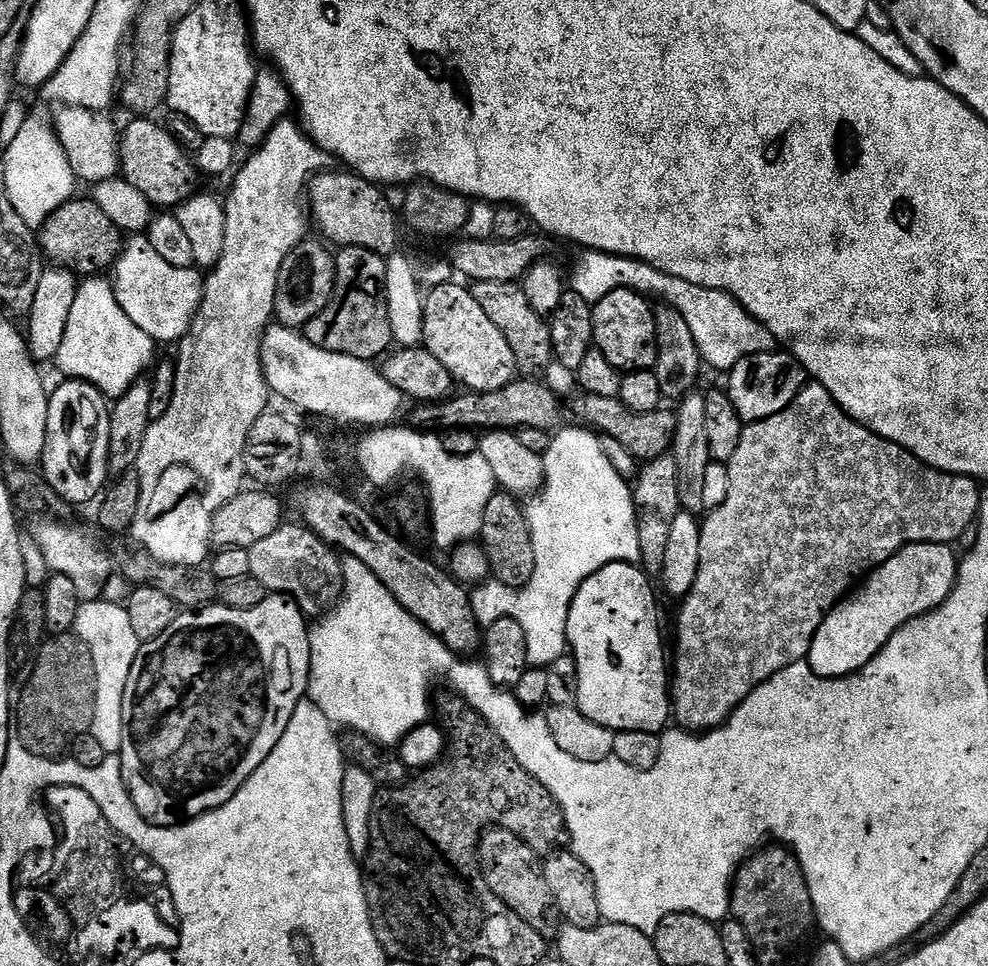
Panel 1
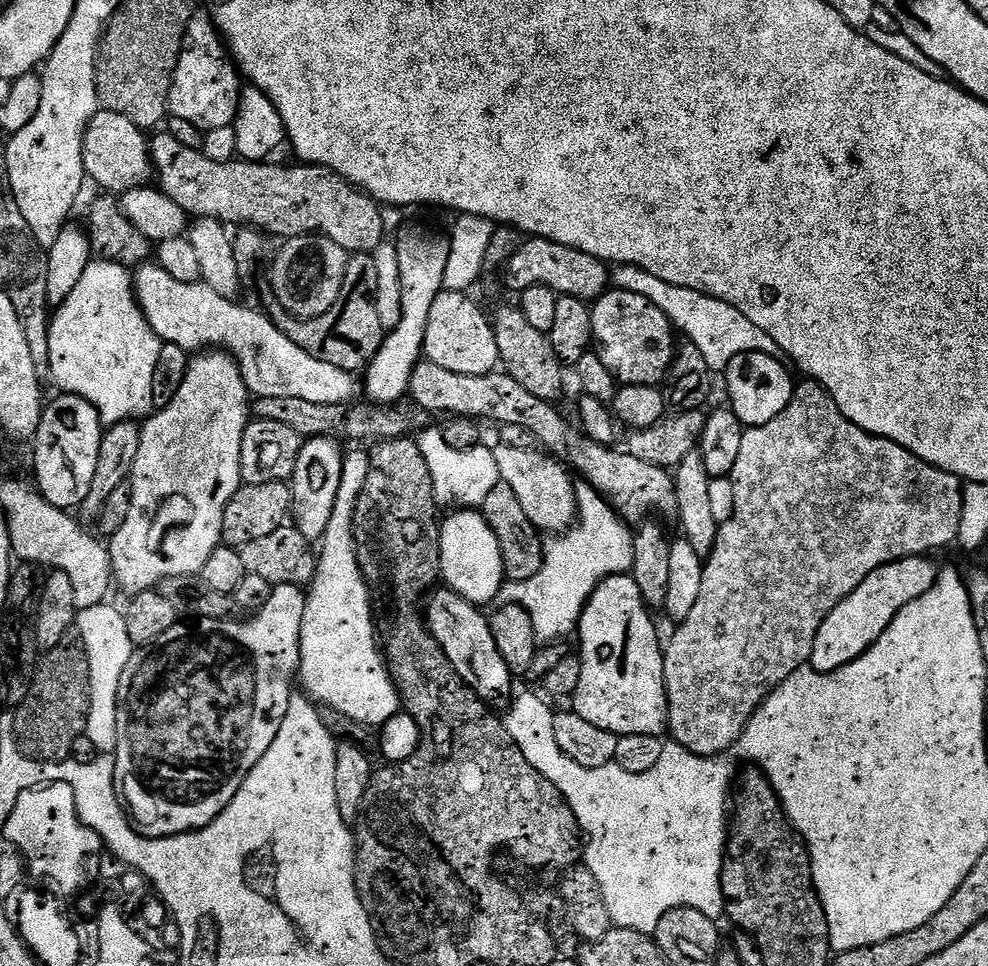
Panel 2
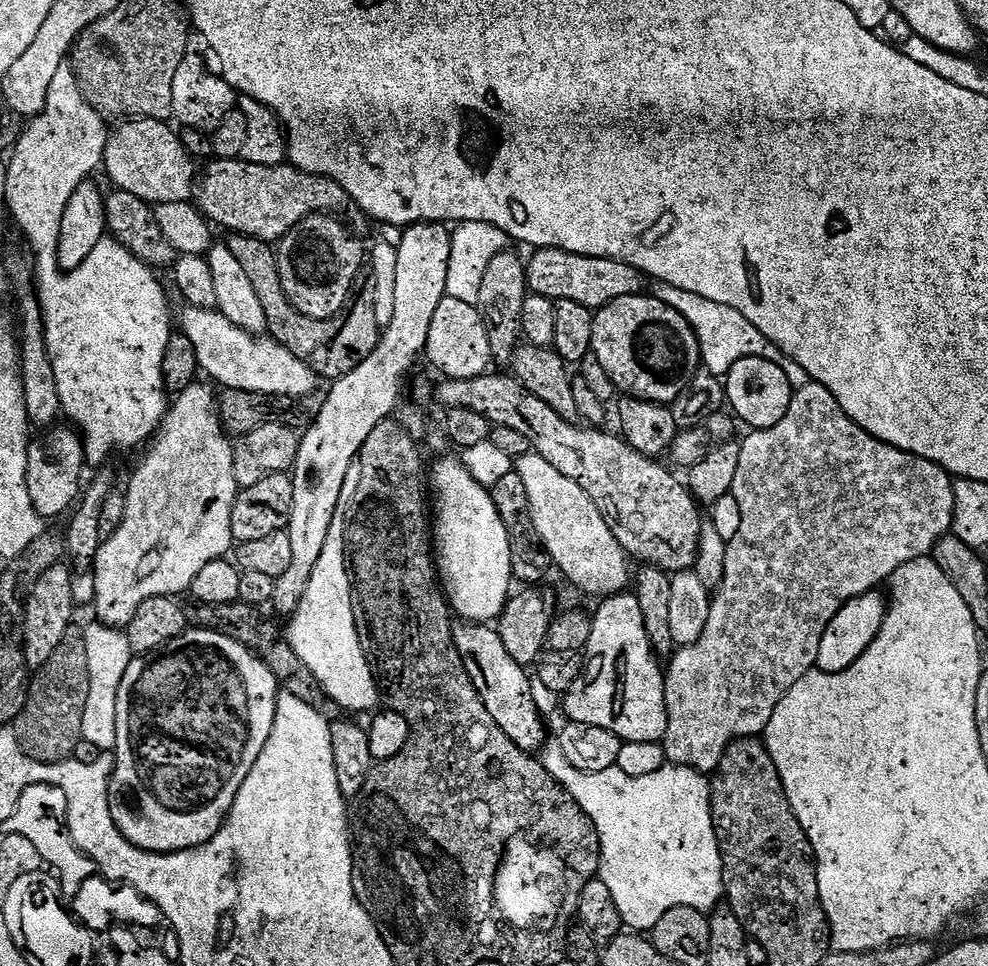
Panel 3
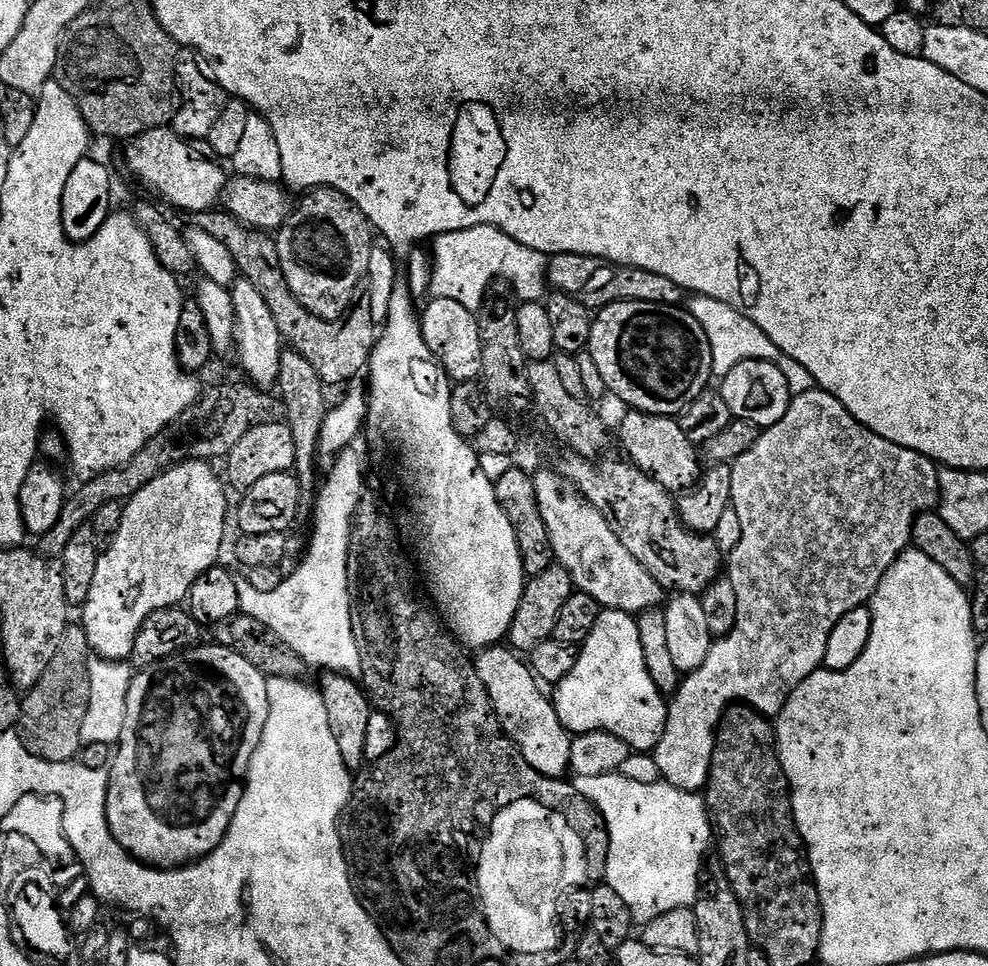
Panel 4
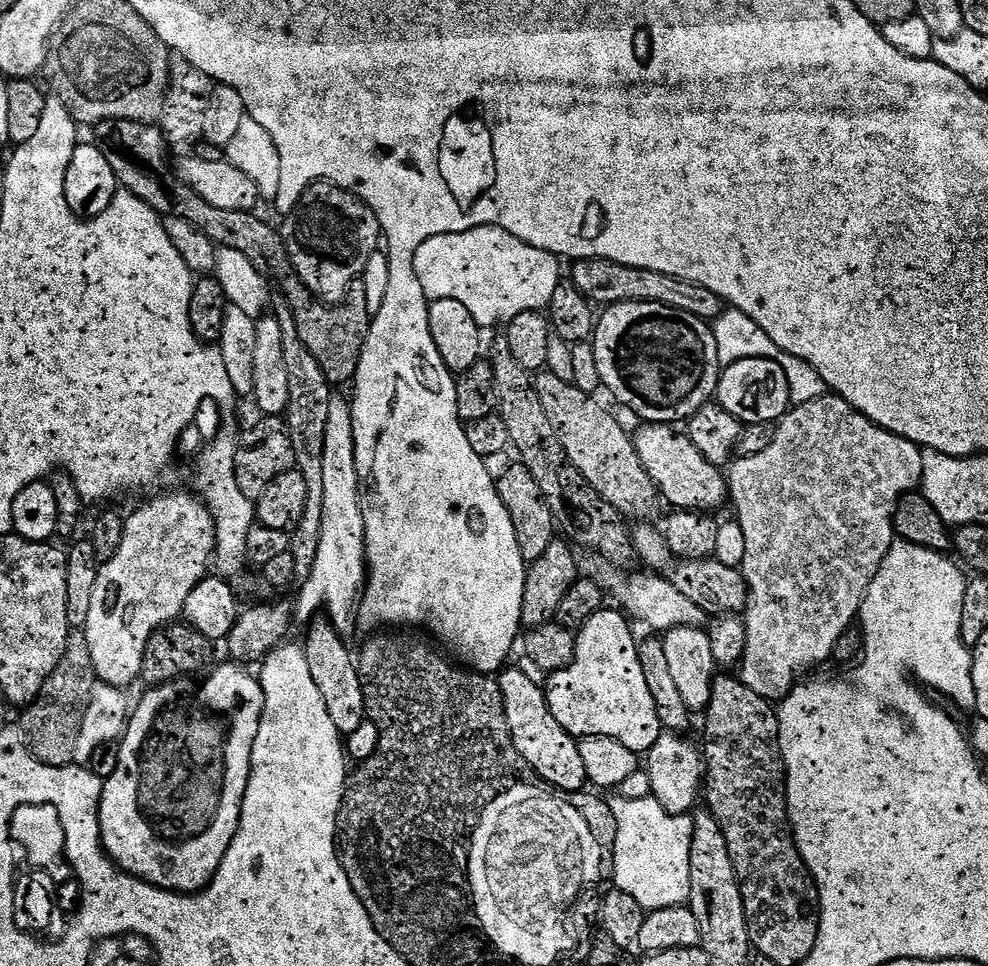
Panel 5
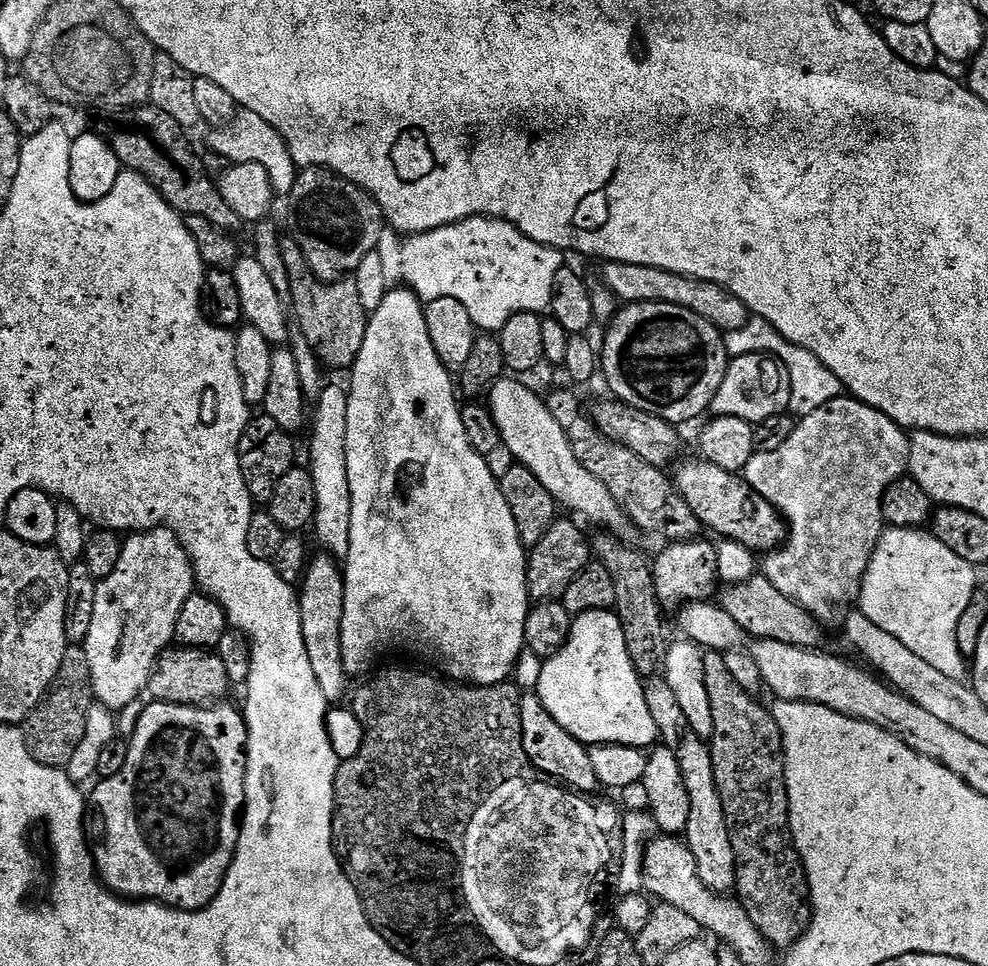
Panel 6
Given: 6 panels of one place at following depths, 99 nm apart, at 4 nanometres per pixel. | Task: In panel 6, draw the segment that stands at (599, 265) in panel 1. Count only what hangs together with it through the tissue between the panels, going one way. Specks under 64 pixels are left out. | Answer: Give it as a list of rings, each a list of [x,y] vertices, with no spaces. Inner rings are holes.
[[[750,318],[746,322],[746,326],[724,336],[724,345],[729,357],[749,356],[758,352],[765,356],[771,356],[784,367],[784,372],[788,375],[790,382],[790,402],[787,411],[793,417],[799,418],[806,414],[814,414],[814,410],[818,410],[818,406],[826,406],[826,402],[837,400],[838,397],[845,395],[844,384],[838,378],[834,378],[834,374],[830,374],[830,370],[826,370],[826,366],[822,366],[822,362],[818,362],[818,358],[814,354],[810,354],[810,350],[799,348],[796,344],[779,336],[770,326],[770,322],[759,318]]]

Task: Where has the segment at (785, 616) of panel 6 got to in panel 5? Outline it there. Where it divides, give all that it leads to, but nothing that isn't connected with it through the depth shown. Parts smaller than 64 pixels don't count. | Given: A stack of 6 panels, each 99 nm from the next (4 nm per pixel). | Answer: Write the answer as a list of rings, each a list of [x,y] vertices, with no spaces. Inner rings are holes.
[[[640,522],[635,525],[631,529],[632,536],[632,547],[635,548],[636,554],[639,560],[639,563],[643,565],[645,569],[651,570],[653,573],[662,574],[664,579],[670,581],[670,583],[674,586],[674,590],[678,590],[681,594],[686,594],[686,598],[690,598],[690,602],[694,602],[695,604],[703,605],[705,603],[704,600],[709,600],[710,603],[713,604],[714,607],[717,608],[717,613],[720,614],[740,614],[743,613],[744,609],[748,606],[748,583],[744,580],[744,574],[740,571],[739,568],[731,568],[730,566],[726,566],[721,560],[715,558],[705,558],[703,560],[686,560],[683,558],[677,558],[672,555],[672,551],[668,549],[668,544],[664,541],[664,533],[661,531],[659,527],[651,528],[653,525],[648,522]]]

